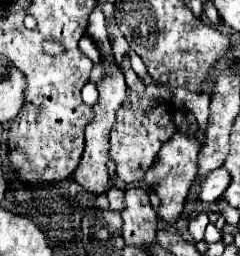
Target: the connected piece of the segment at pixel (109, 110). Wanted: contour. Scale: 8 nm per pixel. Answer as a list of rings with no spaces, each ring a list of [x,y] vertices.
[[[114,66],[100,82],[98,82],[98,92],[100,92],[100,98],[98,102],[92,106],[94,110],[94,118],[92,122],[88,122],[86,126],[86,148],[84,148],[84,154],[82,154],[82,160],[78,164],[78,168],[74,170],[74,178],[84,186],[84,190],[88,192],[94,192],[94,194],[102,194],[108,190],[108,160],[110,160],[110,130],[114,126],[114,118],[116,118],[116,112],[124,106],[126,102],[126,92],[128,92],[128,86],[124,82],[124,76],[122,76],[122,70],[118,66]]]

